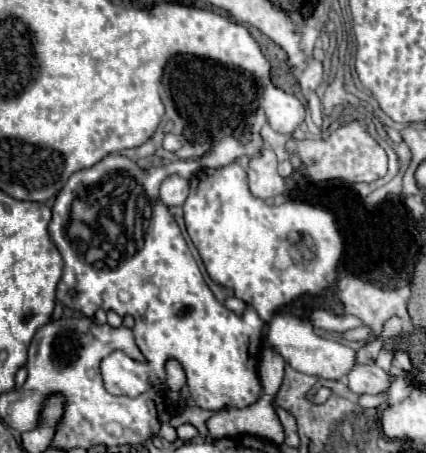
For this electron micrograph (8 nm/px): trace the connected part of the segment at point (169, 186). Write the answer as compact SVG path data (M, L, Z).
M170 175L164 179L160 187L160 199L166 207L182 205L186 197L188 197L188 179L178 177L178 175Z

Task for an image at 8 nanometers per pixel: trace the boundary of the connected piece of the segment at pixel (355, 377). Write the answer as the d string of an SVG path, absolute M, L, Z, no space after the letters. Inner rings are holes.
M376 363L370 365L358 365L348 375L348 385L354 393L372 393L378 395L388 387L388 373L382 371Z

